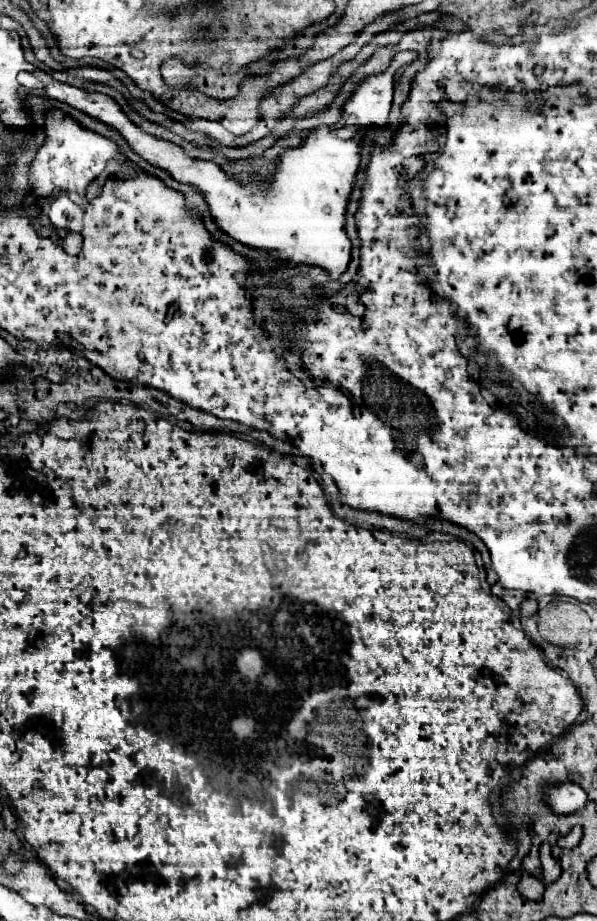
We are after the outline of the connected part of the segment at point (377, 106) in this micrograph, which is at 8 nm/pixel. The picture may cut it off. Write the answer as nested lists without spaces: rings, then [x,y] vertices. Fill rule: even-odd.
[[[383,72],[375,76],[367,76],[365,82],[355,90],[349,98],[357,112],[351,112],[351,118],[359,122],[359,126],[371,128],[389,128],[389,110],[393,100],[393,72]]]

